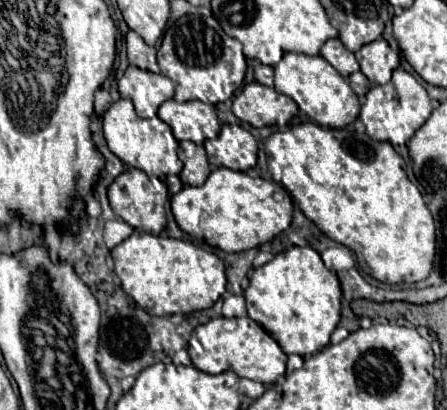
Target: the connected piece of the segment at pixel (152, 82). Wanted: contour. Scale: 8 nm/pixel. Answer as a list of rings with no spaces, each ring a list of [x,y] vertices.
[[[128,66],[124,76],[118,80],[118,92],[122,98],[134,102],[136,114],[140,118],[152,118],[158,112],[158,106],[174,96],[176,84],[164,76],[136,66]]]

